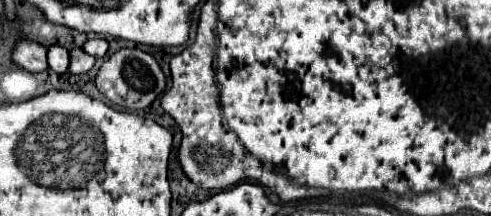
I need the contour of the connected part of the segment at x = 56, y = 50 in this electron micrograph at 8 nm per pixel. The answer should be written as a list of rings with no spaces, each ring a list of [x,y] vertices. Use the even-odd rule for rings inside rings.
[[[51,45],[47,47],[47,63],[49,63],[49,69],[55,71],[55,73],[65,73],[67,67],[69,67],[69,51],[61,45]]]

